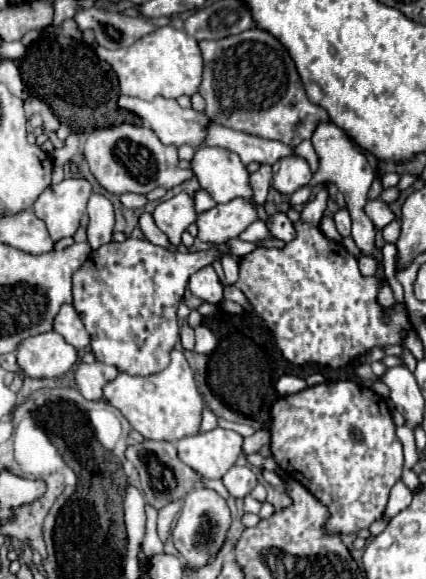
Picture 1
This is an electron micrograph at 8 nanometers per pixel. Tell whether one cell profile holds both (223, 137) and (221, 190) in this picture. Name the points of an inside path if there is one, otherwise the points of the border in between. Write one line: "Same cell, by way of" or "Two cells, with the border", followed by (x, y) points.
Two cells, with the border (200, 146), (210, 145), (222, 147), (223, 149), (228, 149), (229, 151), (236, 153), (239, 156), (239, 159), (241, 159), (241, 161), (247, 166)

